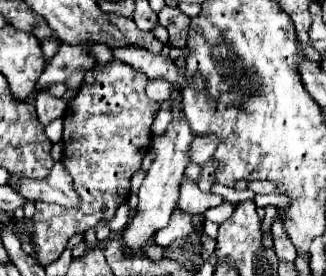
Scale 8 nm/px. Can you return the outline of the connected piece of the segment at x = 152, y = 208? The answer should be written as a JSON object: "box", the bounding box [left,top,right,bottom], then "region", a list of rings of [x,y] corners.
{"box":[122,95,196,251],"region":[[[172,95],[168,99],[168,105],[170,105],[170,111],[172,111],[172,121],[170,121],[166,133],[162,133],[160,137],[152,139],[152,147],[150,149],[156,153],[156,159],[152,161],[152,167],[148,169],[146,179],[144,179],[142,187],[138,189],[138,199],[140,199],[138,213],[136,213],[134,221],[130,223],[130,227],[122,235],[126,247],[130,247],[132,251],[138,251],[140,247],[144,247],[158,229],[168,225],[170,213],[178,205],[178,189],[180,189],[180,181],[182,181],[184,169],[190,163],[190,145],[192,145],[192,139],[196,135],[192,135],[192,129],[188,127],[188,119],[184,115],[180,97]]]}

